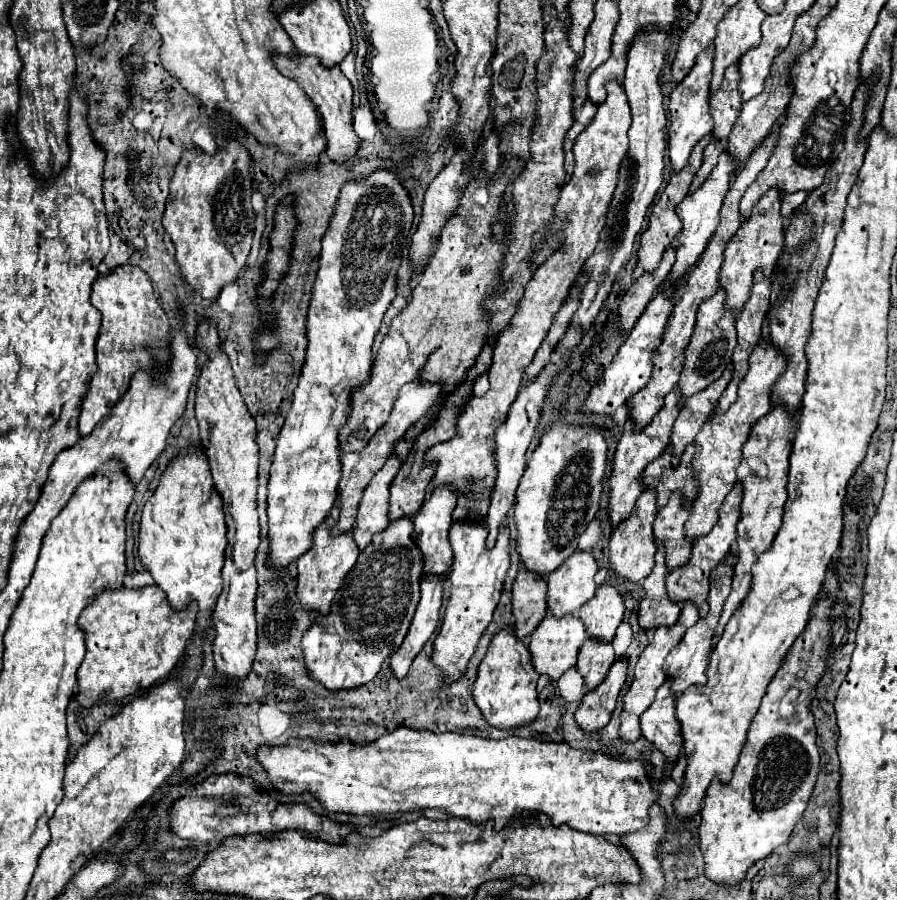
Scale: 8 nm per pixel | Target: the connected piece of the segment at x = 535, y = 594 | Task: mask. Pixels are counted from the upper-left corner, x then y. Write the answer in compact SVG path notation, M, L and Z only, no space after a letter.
M518 571L512 585L512 615L514 615L514 635L526 639L542 621L548 611L546 605L546 581L542 577L532 577Z

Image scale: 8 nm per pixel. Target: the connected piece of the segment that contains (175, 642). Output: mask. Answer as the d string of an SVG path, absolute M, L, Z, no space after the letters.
M156 585L142 589L118 589L96 597L78 619L84 631L86 657L78 669L76 699L84 709L98 703L114 703L168 677L182 661L196 627L196 605L174 611Z

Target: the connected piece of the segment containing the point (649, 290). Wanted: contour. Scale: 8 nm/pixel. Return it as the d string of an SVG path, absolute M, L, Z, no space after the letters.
M660 261L660 267L654 273L642 275L626 291L626 295L620 301L618 313L616 313L618 321L622 323L622 333L628 333L634 327L634 323L640 317L640 313L646 309L648 301L652 301L652 297L656 295L656 291L662 285L664 277L668 277L670 269L672 269L672 261Z

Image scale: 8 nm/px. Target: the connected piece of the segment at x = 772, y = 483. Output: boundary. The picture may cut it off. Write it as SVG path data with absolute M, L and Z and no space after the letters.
M776 409L776 413L766 413L762 421L758 421L752 427L752 433L742 449L742 463L738 467L738 481L742 483L742 505L740 505L740 521L738 521L738 539L736 539L736 553L738 553L738 563L734 567L734 577L732 577L732 591L724 603L720 621L714 631L714 647L720 641L720 635L724 633L726 623L734 615L734 611L742 605L742 601L748 595L750 581L752 581L752 565L756 563L758 555L768 551L780 525L782 525L782 513L784 513L784 503L788 497L786 485L788 485L788 457L790 457L790 447L792 447L792 437L784 441L784 429L788 429L788 421L784 421L784 413Z

